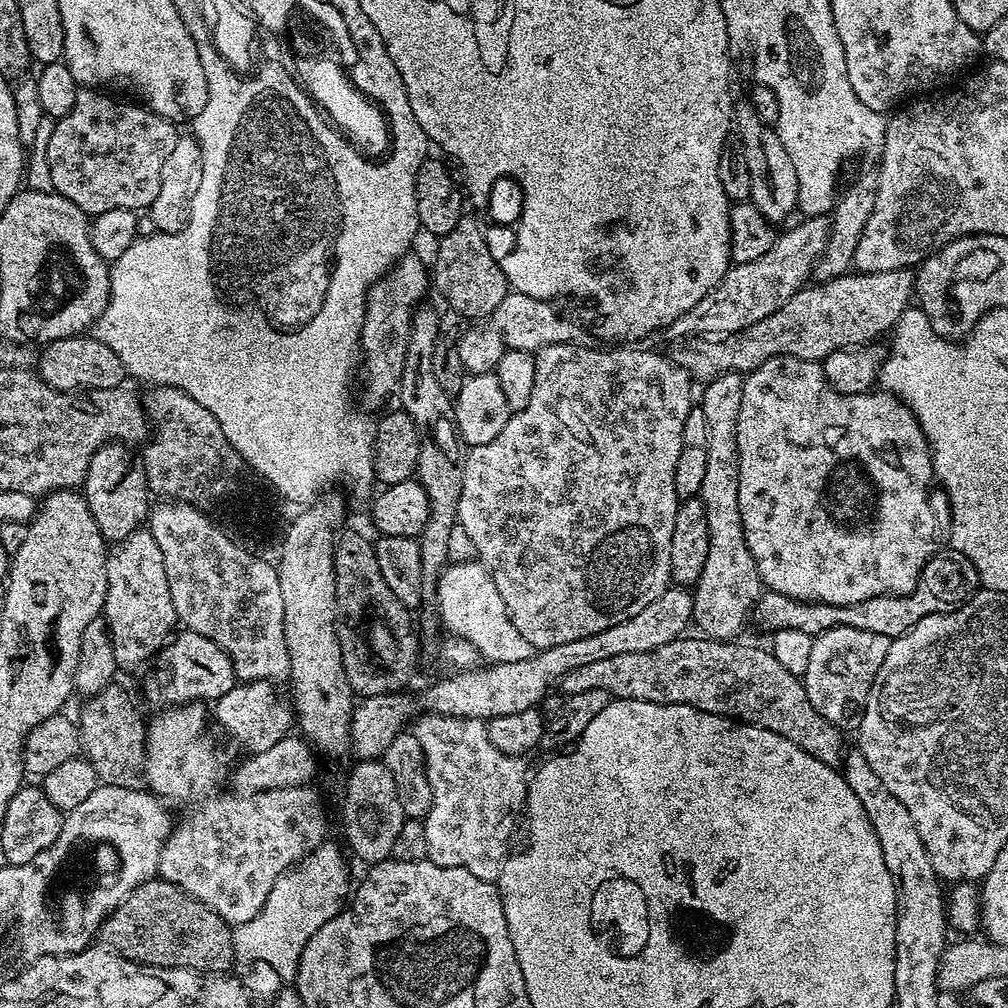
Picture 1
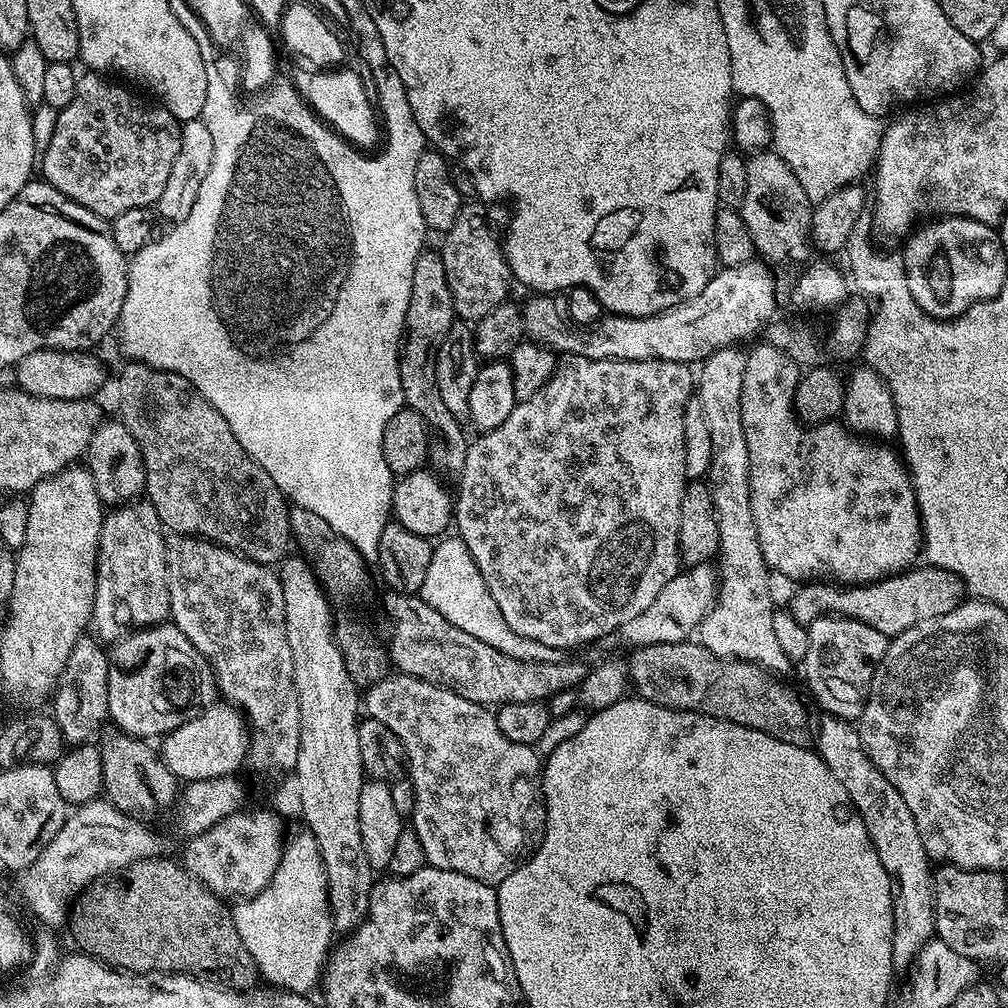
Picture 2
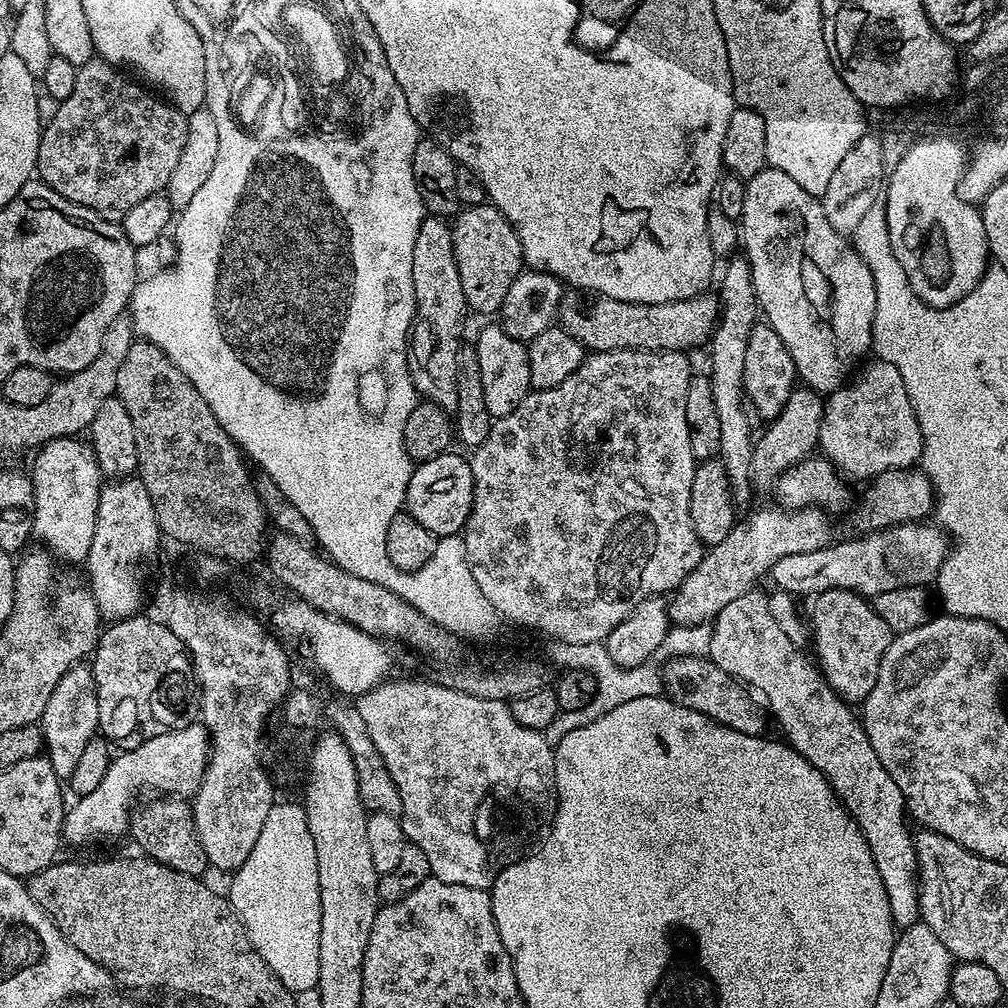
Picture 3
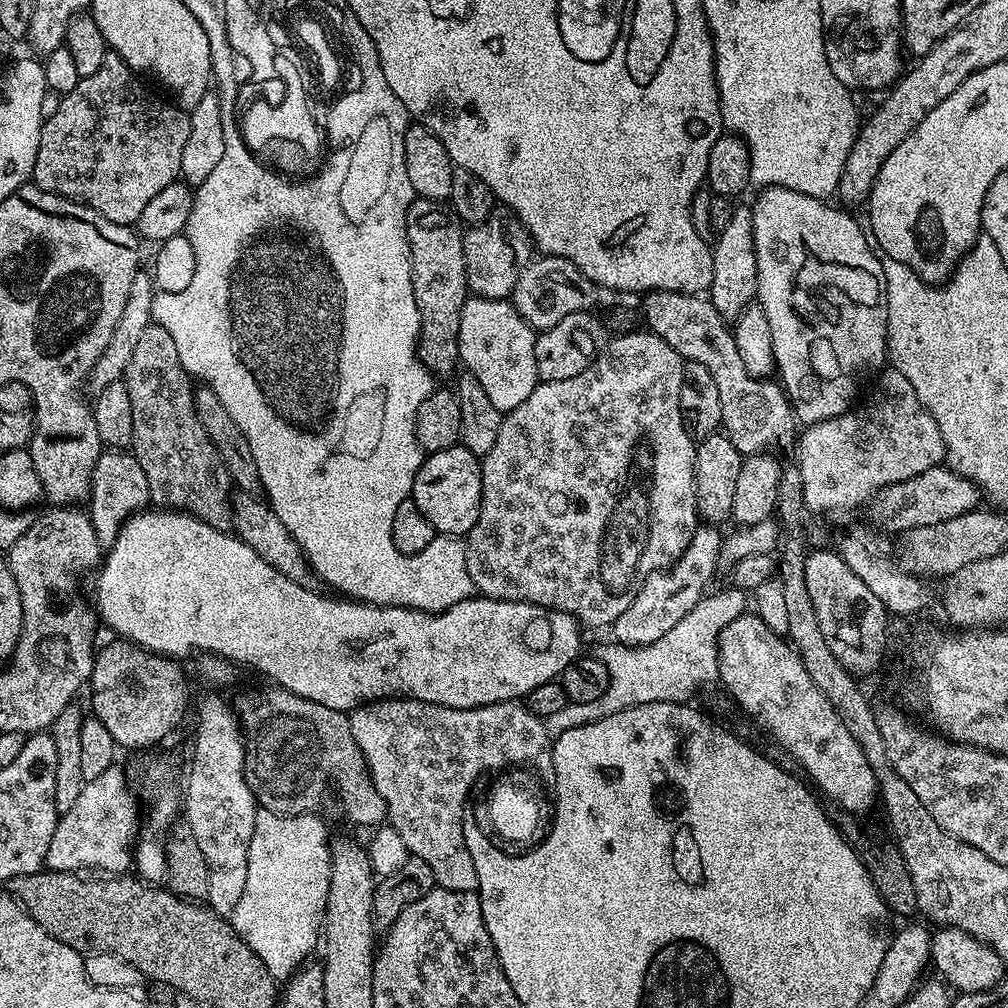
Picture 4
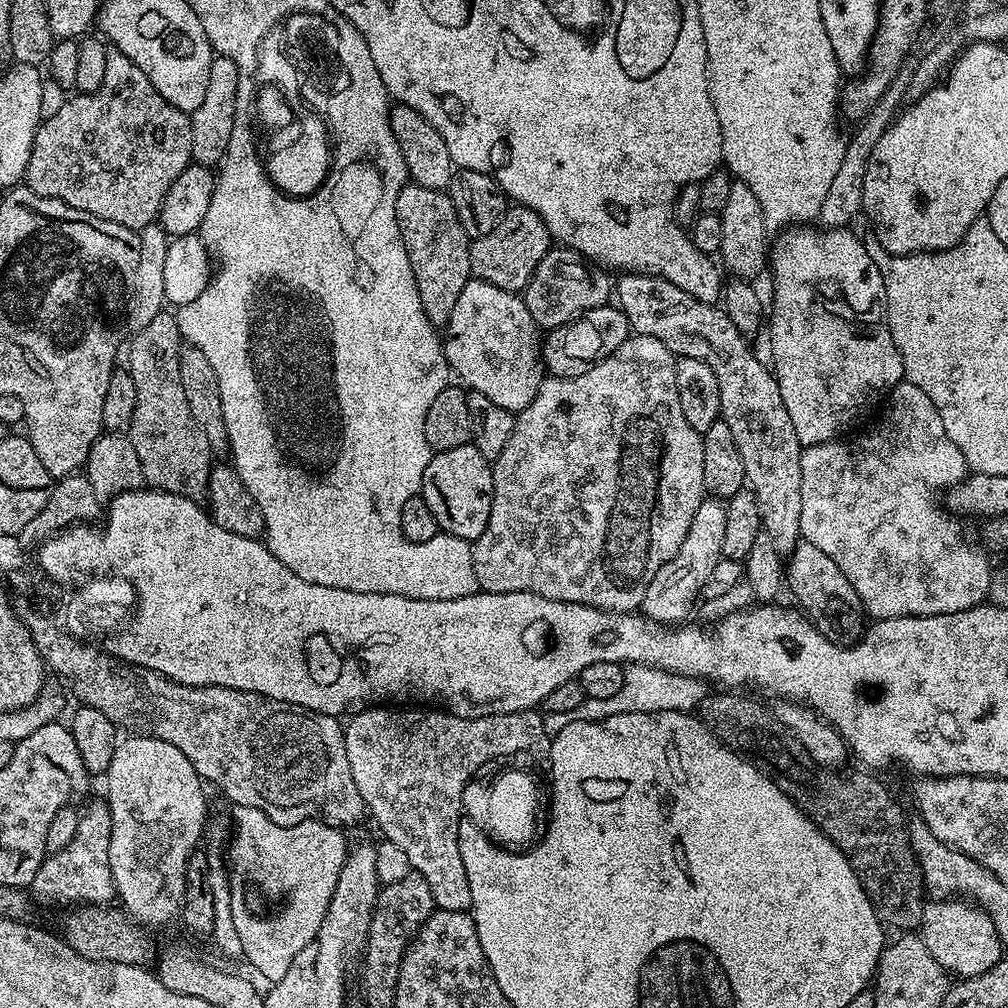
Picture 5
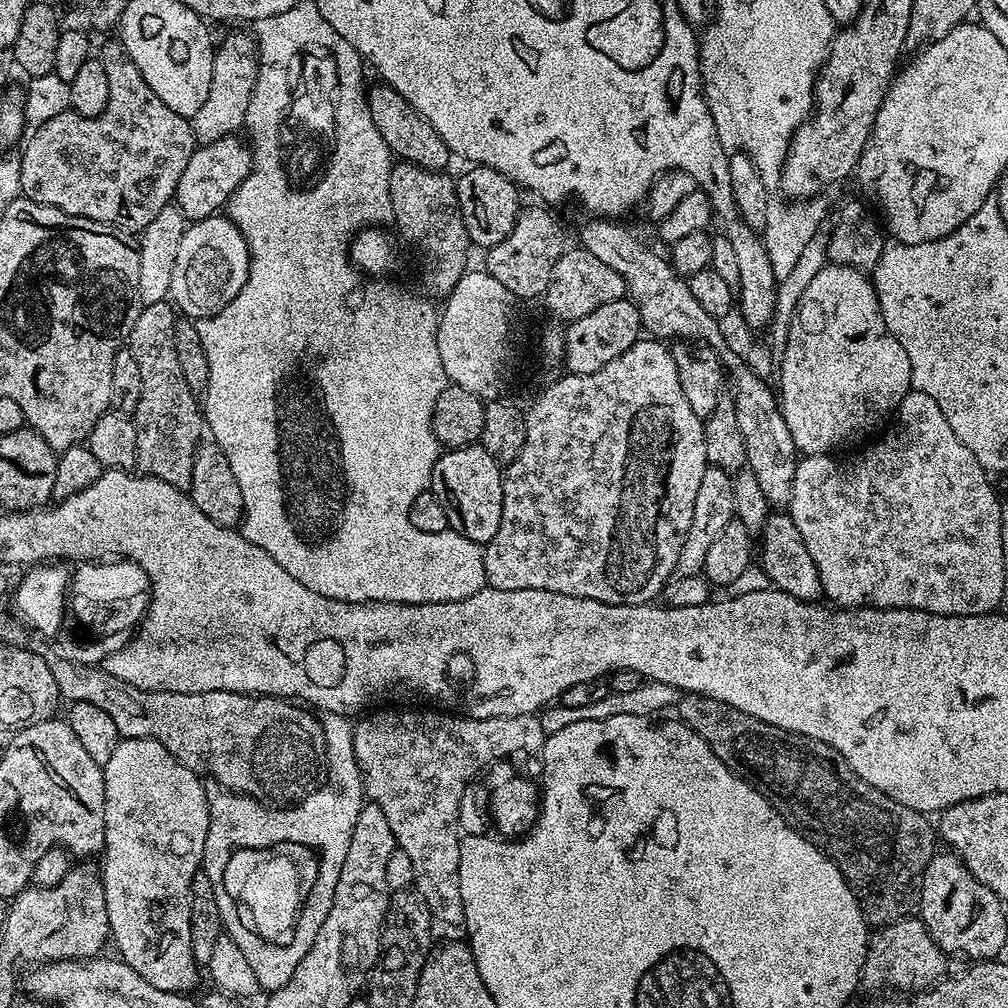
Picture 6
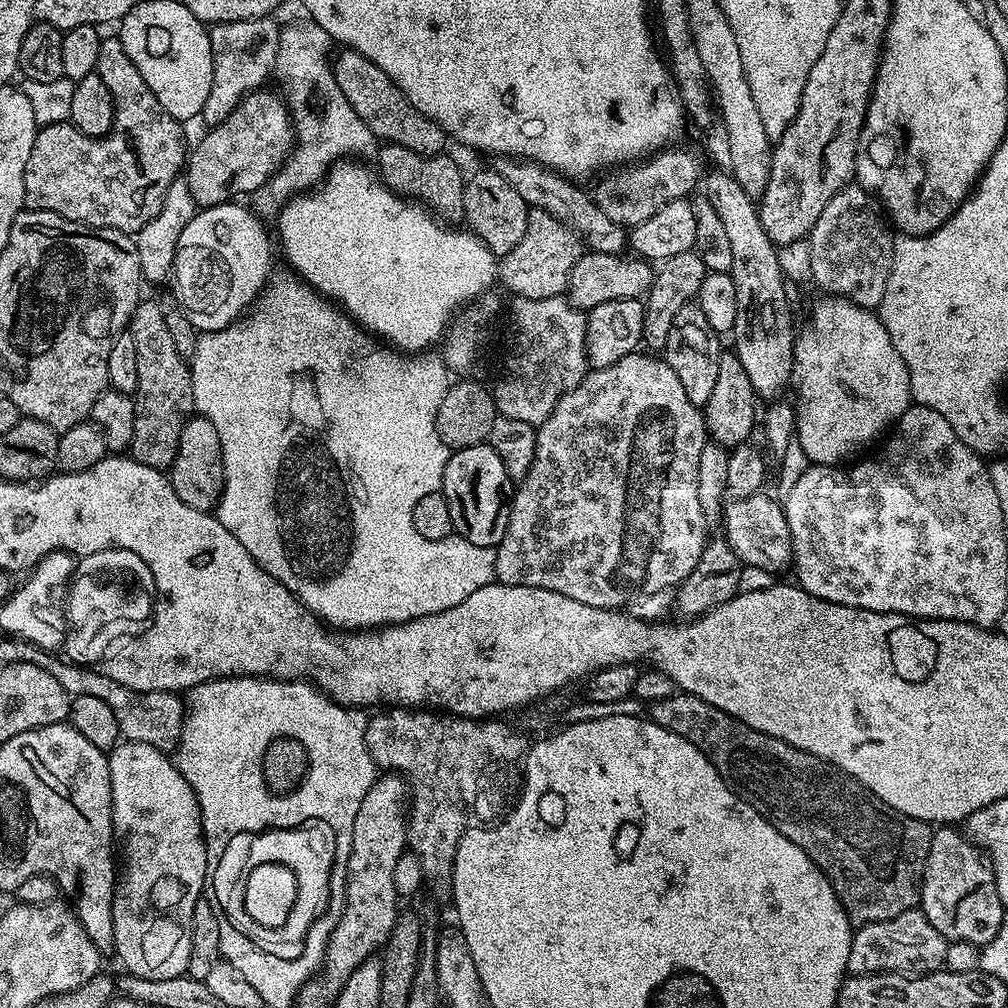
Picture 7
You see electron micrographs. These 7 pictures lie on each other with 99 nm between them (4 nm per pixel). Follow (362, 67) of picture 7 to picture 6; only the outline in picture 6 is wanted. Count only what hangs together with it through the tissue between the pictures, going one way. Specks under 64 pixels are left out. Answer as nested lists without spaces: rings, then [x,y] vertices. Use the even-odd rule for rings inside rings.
[[[376,82],[373,88],[371,85],[367,89],[367,93],[374,126],[378,126],[378,134],[388,143],[393,157],[435,172],[445,171],[449,167],[450,153],[446,142],[442,142],[442,134],[438,134],[438,130],[434,130],[434,126],[430,126],[430,122],[426,122],[426,118],[422,118],[422,114],[418,114],[418,110],[414,110],[414,106],[410,106],[402,94],[398,94],[398,90],[389,84]]]

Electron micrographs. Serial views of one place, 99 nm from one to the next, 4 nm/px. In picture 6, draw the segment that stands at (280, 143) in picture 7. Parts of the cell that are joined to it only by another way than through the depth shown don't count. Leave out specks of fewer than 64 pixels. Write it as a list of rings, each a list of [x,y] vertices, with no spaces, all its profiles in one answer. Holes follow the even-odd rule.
[[[239,135],[227,136],[218,142],[210,142],[197,147],[178,178],[174,202],[180,207],[185,220],[195,222],[217,215],[227,205],[228,199],[242,186],[246,174],[252,169],[252,150]]]

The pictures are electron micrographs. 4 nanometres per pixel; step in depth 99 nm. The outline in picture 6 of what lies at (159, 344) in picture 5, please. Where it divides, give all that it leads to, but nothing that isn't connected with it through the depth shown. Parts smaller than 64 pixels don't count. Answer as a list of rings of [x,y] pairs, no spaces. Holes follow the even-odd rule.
[[[168,300],[143,305],[130,330],[126,346],[134,354],[138,370],[142,373],[142,398],[138,398],[134,413],[138,430],[136,468],[143,475],[188,490],[192,486],[194,454],[202,443],[200,435],[205,435],[206,425],[197,393],[190,390],[174,350],[177,319],[177,309]]]

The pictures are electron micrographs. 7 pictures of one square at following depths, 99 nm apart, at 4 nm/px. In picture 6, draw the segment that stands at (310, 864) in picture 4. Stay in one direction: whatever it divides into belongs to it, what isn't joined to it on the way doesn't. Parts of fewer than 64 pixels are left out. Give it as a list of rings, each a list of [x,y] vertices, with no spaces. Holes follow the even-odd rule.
[[[326,712],[319,717],[319,722],[324,727],[326,780],[328,776],[328,784],[332,789],[329,792],[316,790],[304,797],[302,803],[295,809],[296,820],[300,824],[287,824],[288,816],[284,813],[287,811],[284,810],[273,811],[276,812],[272,816],[273,824],[264,824],[263,814],[252,813],[253,805],[245,797],[234,792],[216,790],[208,797],[210,826],[206,834],[202,868],[211,874],[213,884],[222,885],[223,895],[229,905],[242,906],[240,894],[238,898],[229,896],[237,894],[234,892],[232,880],[238,876],[238,866],[246,876],[263,872],[275,872],[278,876],[288,874],[288,866],[284,866],[289,863],[286,853],[263,852],[260,848],[268,848],[271,844],[301,844],[304,848],[320,850],[320,865],[316,868],[316,880],[310,878],[306,881],[306,872],[302,866],[292,866],[292,880],[295,882],[290,886],[294,888],[294,894],[298,894],[298,898],[292,910],[286,910],[284,916],[280,912],[280,918],[286,918],[284,922],[264,920],[264,924],[276,924],[270,926],[274,928],[272,942],[252,939],[252,928],[258,926],[258,922],[241,922],[232,924],[229,928],[227,925],[227,935],[232,936],[234,942],[238,942],[238,950],[246,954],[246,962],[250,962],[250,967],[254,969],[254,978],[258,978],[262,986],[268,987],[269,984],[269,989],[272,990],[286,986],[286,982],[290,982],[290,974],[294,974],[298,962],[302,962],[322,922],[326,922],[326,914],[330,914],[330,906],[334,902],[334,886],[338,886],[338,874],[342,874],[342,862],[346,862],[346,850],[350,850],[350,834],[354,834],[354,822],[358,822],[360,809],[366,803],[364,781],[360,775],[358,762],[354,758],[353,721],[347,716]],[[248,866],[254,872],[250,872]],[[216,871],[225,872],[222,874]]]

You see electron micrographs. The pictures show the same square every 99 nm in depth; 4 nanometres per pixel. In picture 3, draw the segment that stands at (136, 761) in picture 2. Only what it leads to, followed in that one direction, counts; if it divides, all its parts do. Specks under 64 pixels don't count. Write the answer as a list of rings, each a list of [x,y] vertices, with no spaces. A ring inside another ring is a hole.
[[[152,798],[149,804],[135,809],[130,816],[130,836],[136,839],[141,853],[149,860],[170,866],[170,870],[178,870],[178,874],[188,874],[197,878],[209,871],[210,865],[202,850],[202,842],[198,842],[198,830],[194,826],[192,805],[184,798]]]

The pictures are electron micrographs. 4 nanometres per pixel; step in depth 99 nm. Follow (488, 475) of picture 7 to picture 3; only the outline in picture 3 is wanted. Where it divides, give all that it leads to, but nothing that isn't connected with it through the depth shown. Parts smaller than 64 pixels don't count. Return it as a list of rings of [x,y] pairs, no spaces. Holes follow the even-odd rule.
[[[449,450],[440,456],[419,461],[413,467],[404,495],[404,508],[414,518],[414,522],[426,526],[426,530],[430,530],[438,538],[454,536],[463,533],[473,498],[474,478],[471,463],[465,457],[463,460],[456,450]]]

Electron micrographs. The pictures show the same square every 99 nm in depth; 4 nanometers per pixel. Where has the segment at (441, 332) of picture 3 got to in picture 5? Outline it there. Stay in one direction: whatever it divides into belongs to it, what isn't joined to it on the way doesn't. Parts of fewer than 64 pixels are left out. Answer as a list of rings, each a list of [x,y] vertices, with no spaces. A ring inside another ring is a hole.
[[[409,182],[398,194],[396,221],[414,270],[422,310],[426,310],[426,318],[430,318],[432,324],[447,325],[458,302],[458,294],[462,294],[472,276],[468,249],[470,237],[459,221],[455,204],[447,191],[430,190]]]

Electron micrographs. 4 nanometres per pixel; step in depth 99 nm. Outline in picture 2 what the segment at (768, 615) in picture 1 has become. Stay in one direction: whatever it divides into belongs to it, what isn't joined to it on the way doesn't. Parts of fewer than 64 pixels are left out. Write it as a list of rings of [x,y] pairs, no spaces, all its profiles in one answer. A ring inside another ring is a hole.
[[[913,566],[870,584],[837,586],[832,582],[808,582],[797,587],[800,589],[793,594],[792,601],[786,604],[786,610],[799,624],[805,626],[823,616],[841,616],[866,622],[866,626],[874,626],[874,630],[883,636],[900,636],[906,630],[918,626],[918,622],[938,618],[938,614],[950,614],[950,610],[957,608],[966,596],[963,582],[953,572],[931,566],[920,567]]]

